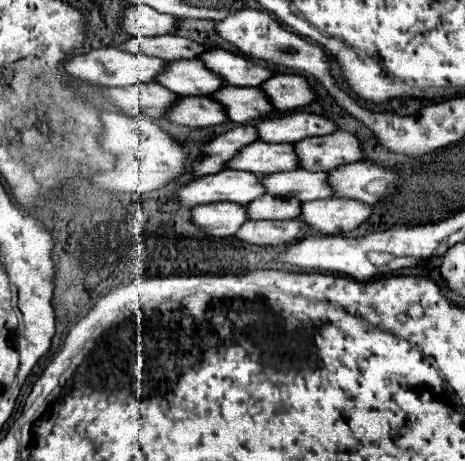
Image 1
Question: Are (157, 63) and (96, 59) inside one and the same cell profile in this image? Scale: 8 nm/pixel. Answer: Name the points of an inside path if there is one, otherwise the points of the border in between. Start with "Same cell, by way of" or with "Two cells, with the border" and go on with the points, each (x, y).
Same cell, by way of (115, 57)

